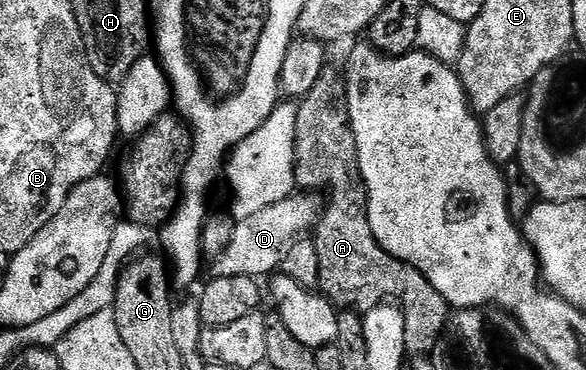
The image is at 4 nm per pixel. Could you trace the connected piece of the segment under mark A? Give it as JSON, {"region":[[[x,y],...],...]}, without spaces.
{"region":[[[334,65],[324,67],[321,77],[317,77],[317,85],[313,85],[311,92],[303,96],[297,110],[295,182],[304,192],[319,193],[323,191],[322,187],[331,187],[331,208],[326,208],[313,231],[317,261],[321,261],[318,290],[340,308],[354,309],[359,313],[369,312],[375,307],[384,306],[388,301],[394,301],[403,308],[408,352],[430,352],[435,347],[433,345],[438,341],[439,334],[445,329],[448,330],[453,311],[448,307],[445,297],[441,297],[441,293],[437,293],[437,289],[429,285],[429,281],[419,270],[393,257],[379,244],[377,237],[373,237],[373,229],[367,220],[367,189],[361,177],[357,141],[347,108],[346,74],[340,68],[338,71]]]}

